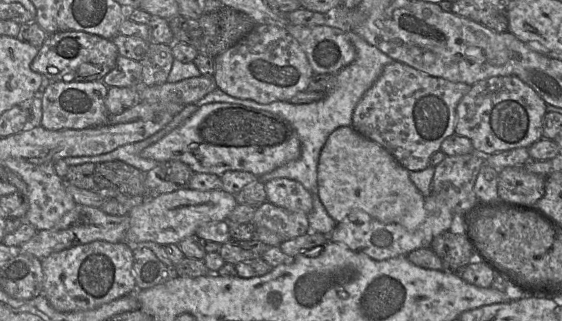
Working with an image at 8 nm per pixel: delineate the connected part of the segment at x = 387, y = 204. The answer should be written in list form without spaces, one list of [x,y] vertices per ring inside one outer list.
[[[349,126],[335,129],[320,152],[317,192],[337,223],[353,210],[362,210],[382,223],[401,224],[409,230],[418,228],[426,218],[425,197],[410,180],[409,171],[386,149]]]

